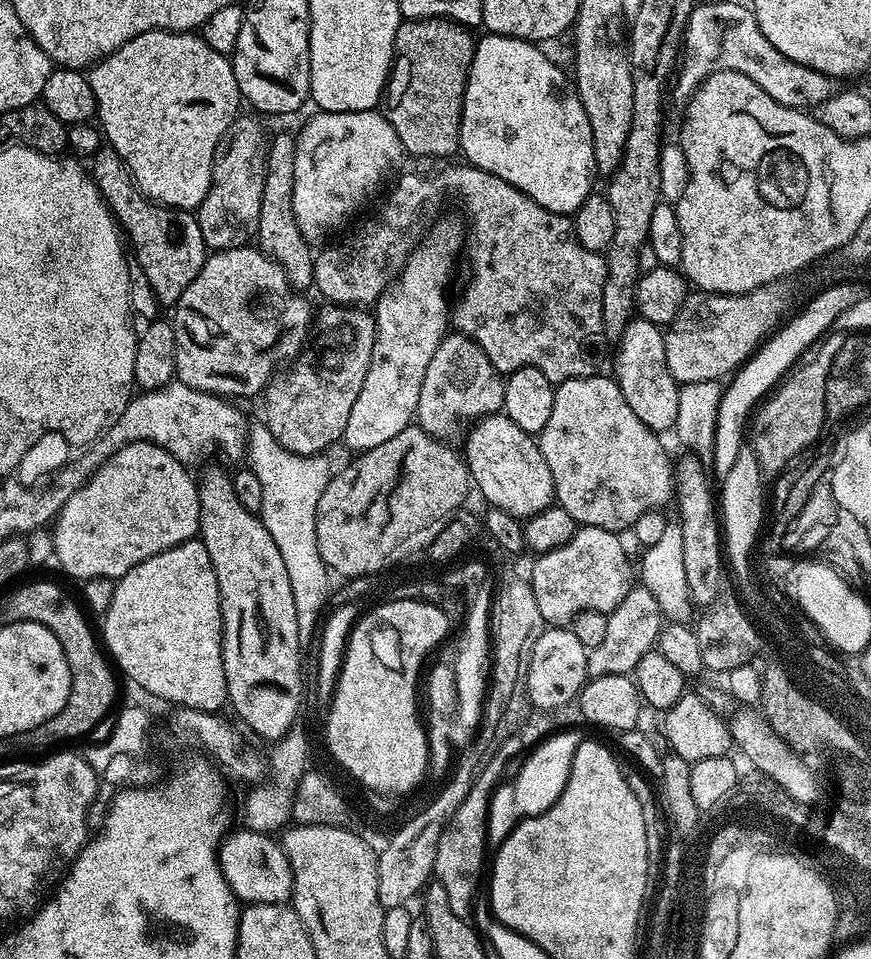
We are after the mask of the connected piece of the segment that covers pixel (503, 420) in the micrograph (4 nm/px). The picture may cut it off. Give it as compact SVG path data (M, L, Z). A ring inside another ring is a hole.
M497 414L477 420L467 438L462 455L468 466L468 475L475 491L477 488L491 507L501 508L517 518L527 518L553 507L556 494L554 478L533 433L514 426L508 416Z

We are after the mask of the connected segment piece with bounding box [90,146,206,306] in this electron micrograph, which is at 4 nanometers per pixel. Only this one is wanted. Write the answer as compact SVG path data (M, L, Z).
M101 147L100 153L91 157L90 175L130 248L132 243L132 248L136 251L135 263L142 266L146 282L150 282L157 301L161 305L175 305L176 300L182 298L182 290L186 290L186 286L194 282L206 259L202 230L198 230L195 215L188 210L179 212L174 208L165 208L164 205L148 199L137 188L128 168L113 148Z

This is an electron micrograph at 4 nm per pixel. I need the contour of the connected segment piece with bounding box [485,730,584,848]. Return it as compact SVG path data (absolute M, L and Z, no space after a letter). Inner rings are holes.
M566 730L552 735L540 745L537 743L531 749L532 754L525 760L513 782L507 783L505 781L497 787L488 804L488 822L485 835L489 847L500 847L521 820L544 812L561 796L569 778L570 766L573 764L576 748L583 739L583 733L576 730Z

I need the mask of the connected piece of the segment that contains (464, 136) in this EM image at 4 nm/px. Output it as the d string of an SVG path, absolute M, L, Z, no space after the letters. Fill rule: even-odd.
M484 34L476 40L476 53L464 91L459 151L464 152L468 159L465 161L471 167L502 178L534 198L534 202L546 206L546 210L575 214L594 188L592 176L596 172L596 163L590 122L569 77L567 80L563 70L540 48L543 47L526 40L495 34Z

